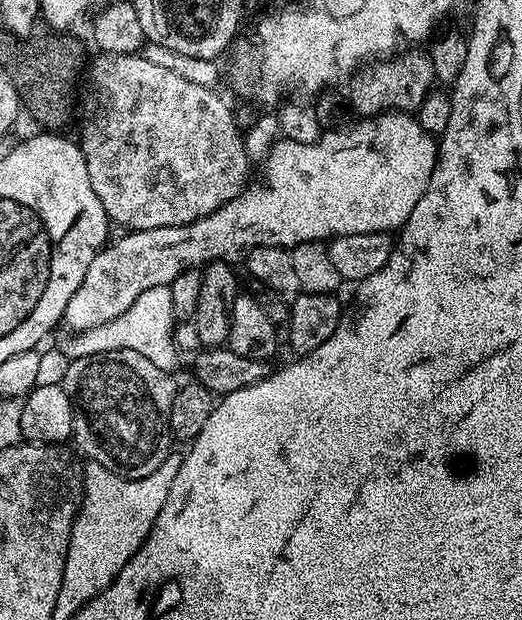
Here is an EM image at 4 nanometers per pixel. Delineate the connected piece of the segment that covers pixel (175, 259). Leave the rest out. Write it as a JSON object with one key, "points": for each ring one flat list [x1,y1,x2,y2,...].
{"points":[[224,205,214,211,210,216,204,216,192,224,179,225,178,227,154,227,153,229,138,229,128,231,123,234,116,242,105,244,99,253,94,255,94,263,86,271,86,279,74,291,70,303,66,303,63,324,69,325,73,334,95,331,101,325,116,321,118,315,122,315,135,303,138,295,147,291,150,287,162,287,171,285,178,275,182,275,188,269,199,268,210,261,227,260,240,255,243,256,248,250,253,249,259,242,250,240,252,229,232,229,232,225,224,225]]}

